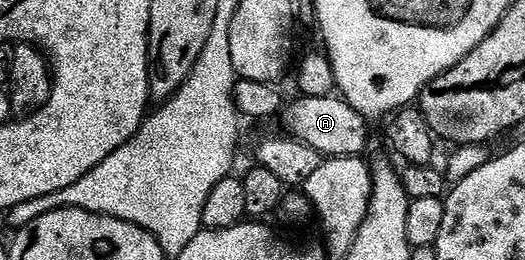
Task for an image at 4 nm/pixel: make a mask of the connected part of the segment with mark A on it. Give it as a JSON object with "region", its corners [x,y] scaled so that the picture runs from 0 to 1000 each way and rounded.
{"region":[[[648,365],[630,373],[575,373],[541,438],[549,523],[611,588],[613,608],[688,604],[703,558],[705,469],[676,427]]]}

